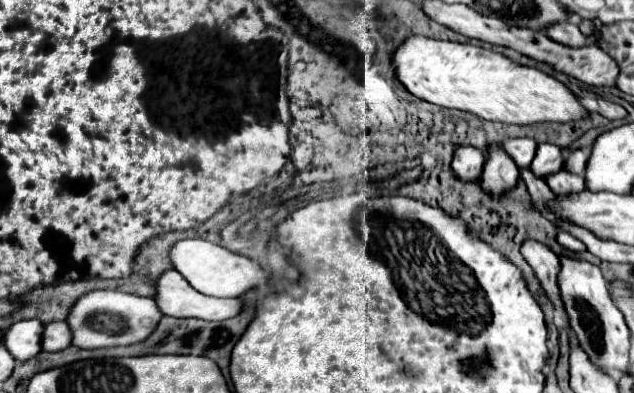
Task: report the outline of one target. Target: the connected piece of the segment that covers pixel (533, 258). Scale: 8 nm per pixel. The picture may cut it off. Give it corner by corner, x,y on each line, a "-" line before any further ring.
525,240
521,246
521,254
527,260
527,264
535,270
535,276
541,280
549,300
555,304
555,310
565,316
563,302
559,298
559,288
557,288
557,274
559,274
559,258
553,254
545,244
537,240

